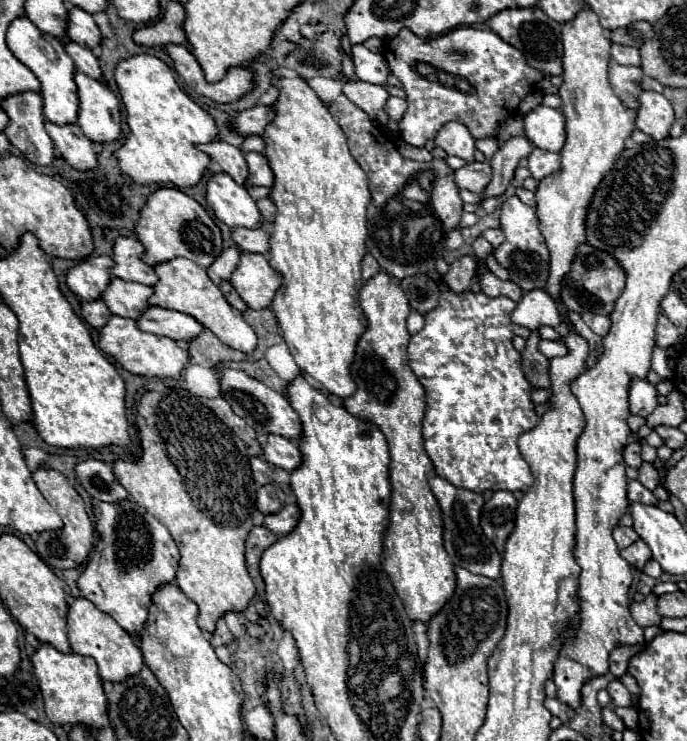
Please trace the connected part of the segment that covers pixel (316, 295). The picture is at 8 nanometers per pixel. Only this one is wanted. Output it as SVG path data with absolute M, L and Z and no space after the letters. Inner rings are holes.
M283 77L277 87L281 89L281 95L273 103L275 119L263 135L267 143L265 157L275 173L271 199L277 205L269 263L283 275L283 285L273 297L271 309L299 369L321 383L331 395L347 399L357 391L357 385L351 379L351 363L357 341L367 329L367 319L359 305L359 291L363 285L361 261L367 253L367 205L371 203L369 181L361 165L351 157L341 127L333 121L317 93L301 77Z

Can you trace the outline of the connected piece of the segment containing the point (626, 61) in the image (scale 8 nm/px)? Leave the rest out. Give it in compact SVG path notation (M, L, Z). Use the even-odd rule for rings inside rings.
M611 45L611 57L621 63L621 65L639 65L639 49L637 47L627 47L627 45Z

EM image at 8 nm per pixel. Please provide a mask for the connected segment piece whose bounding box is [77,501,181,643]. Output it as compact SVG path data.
M97 503L95 509L97 545L89 555L77 587L99 611L111 615L139 643L149 605L161 585L173 583L179 567L179 549L171 533L137 503Z

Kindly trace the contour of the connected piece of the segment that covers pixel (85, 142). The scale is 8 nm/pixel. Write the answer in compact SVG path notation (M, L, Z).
M45 123L49 137L55 143L55 149L61 157L77 171L91 171L97 167L97 153L93 151L93 143L83 135L79 125L55 125Z

